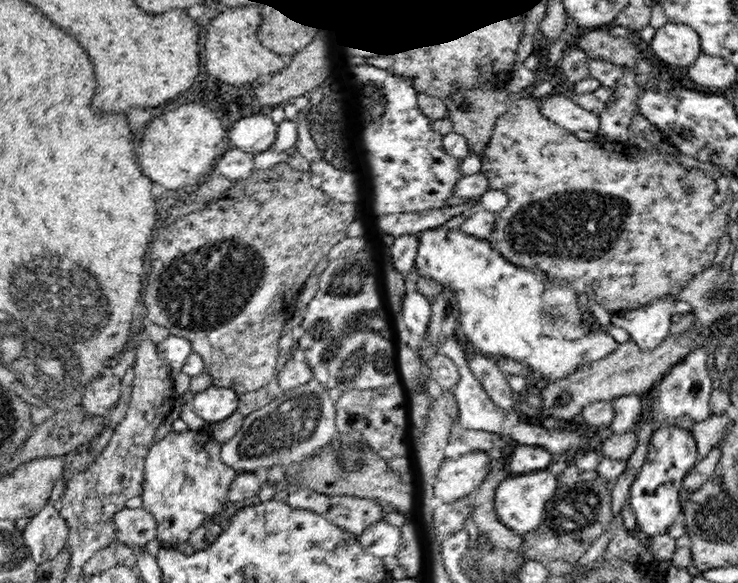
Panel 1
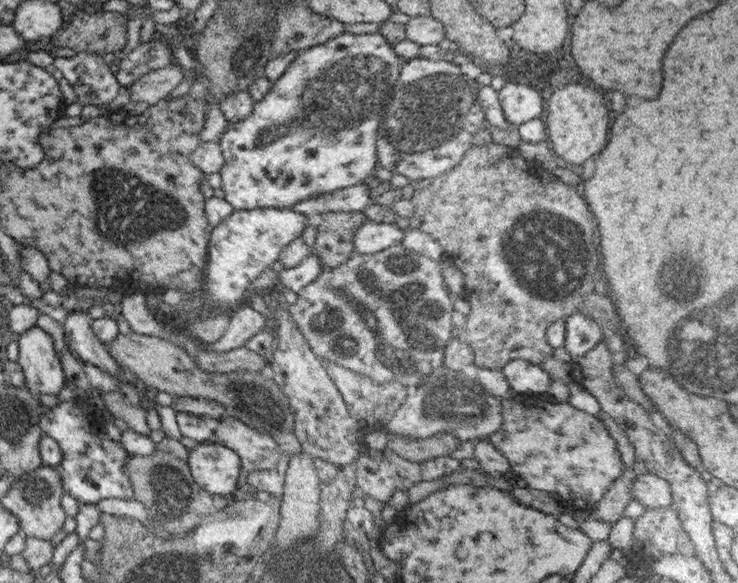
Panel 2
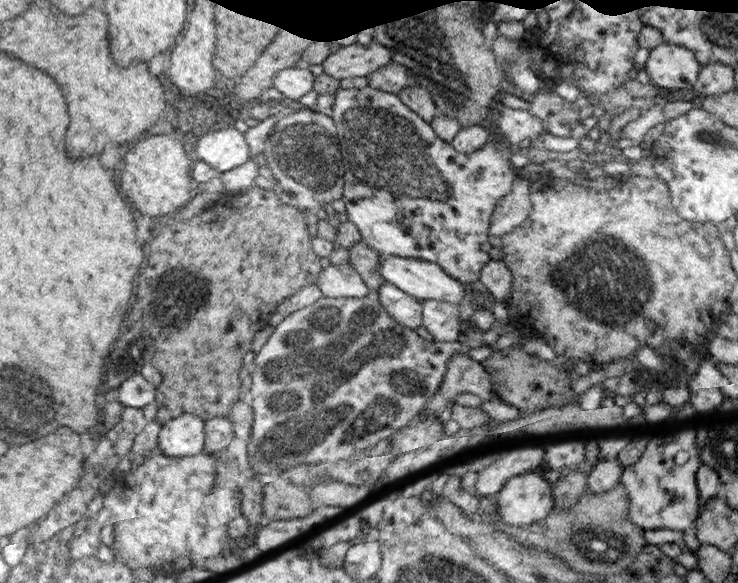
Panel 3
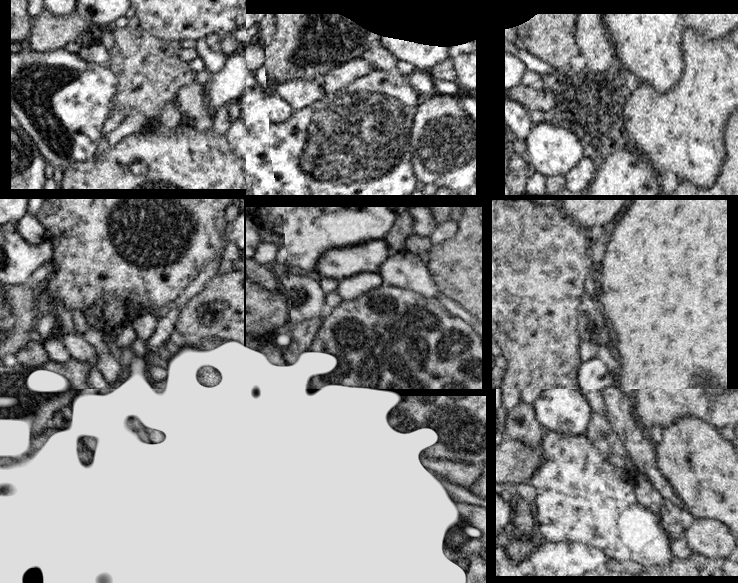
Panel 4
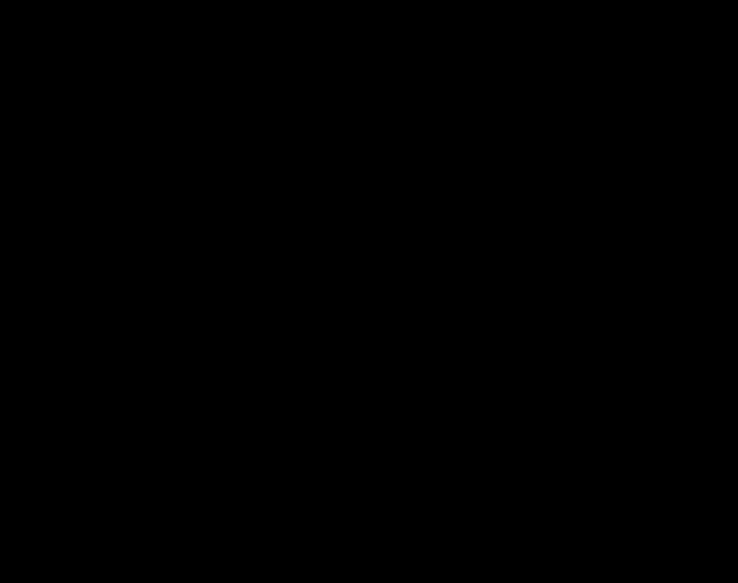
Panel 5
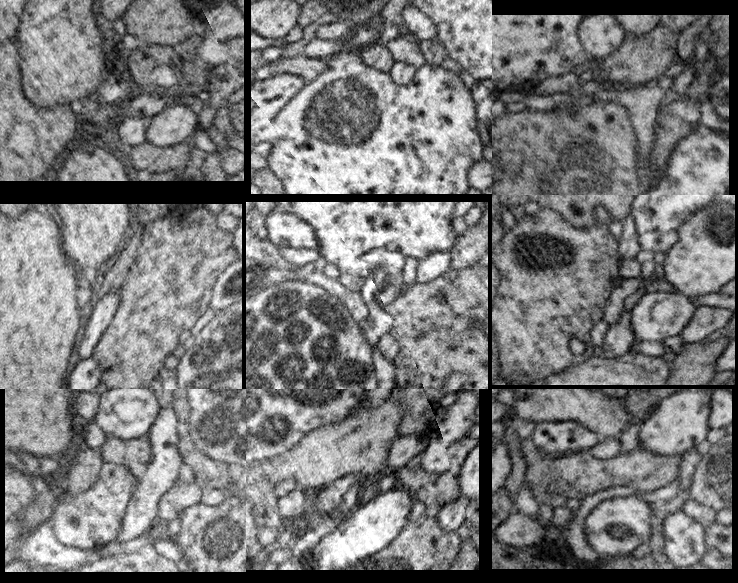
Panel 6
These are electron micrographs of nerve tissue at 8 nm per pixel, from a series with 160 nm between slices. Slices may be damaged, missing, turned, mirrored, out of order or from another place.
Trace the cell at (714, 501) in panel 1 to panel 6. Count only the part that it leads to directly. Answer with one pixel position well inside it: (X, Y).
(578, 475)

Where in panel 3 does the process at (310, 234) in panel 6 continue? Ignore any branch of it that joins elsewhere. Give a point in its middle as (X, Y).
(424, 280)

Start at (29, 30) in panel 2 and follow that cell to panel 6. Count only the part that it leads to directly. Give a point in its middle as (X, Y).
(601, 33)

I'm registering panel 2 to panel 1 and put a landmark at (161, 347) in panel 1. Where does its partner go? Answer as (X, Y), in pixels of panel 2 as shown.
(590, 321)

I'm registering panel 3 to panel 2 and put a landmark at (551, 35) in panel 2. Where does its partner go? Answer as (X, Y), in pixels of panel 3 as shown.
(191, 81)

